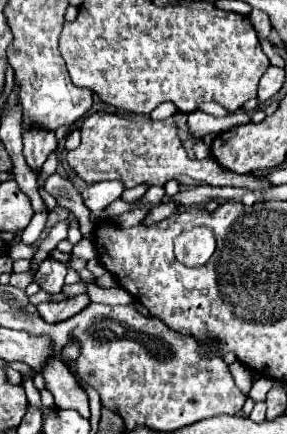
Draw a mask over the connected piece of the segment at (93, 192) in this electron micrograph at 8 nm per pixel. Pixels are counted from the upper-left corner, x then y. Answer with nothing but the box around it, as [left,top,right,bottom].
[81,182,123,212]

